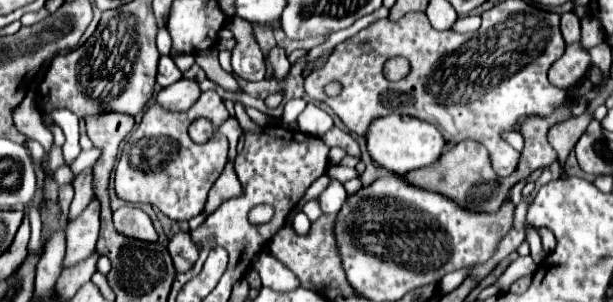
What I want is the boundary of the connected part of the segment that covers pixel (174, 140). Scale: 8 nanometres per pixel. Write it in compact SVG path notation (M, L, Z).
M202 92L198 102L186 112L168 112L168 110L162 110L158 104L152 104L146 110L138 128L128 136L122 156L120 156L120 162L116 164L116 194L120 200L130 202L130 204L156 206L170 220L190 220L204 210L208 188L216 182L216 178L220 176L220 172L228 160L228 140L226 140L226 136L218 134L206 144L194 144L188 136L188 126L192 120L196 120L200 116L204 116L212 122L228 120L228 110L216 92Z

